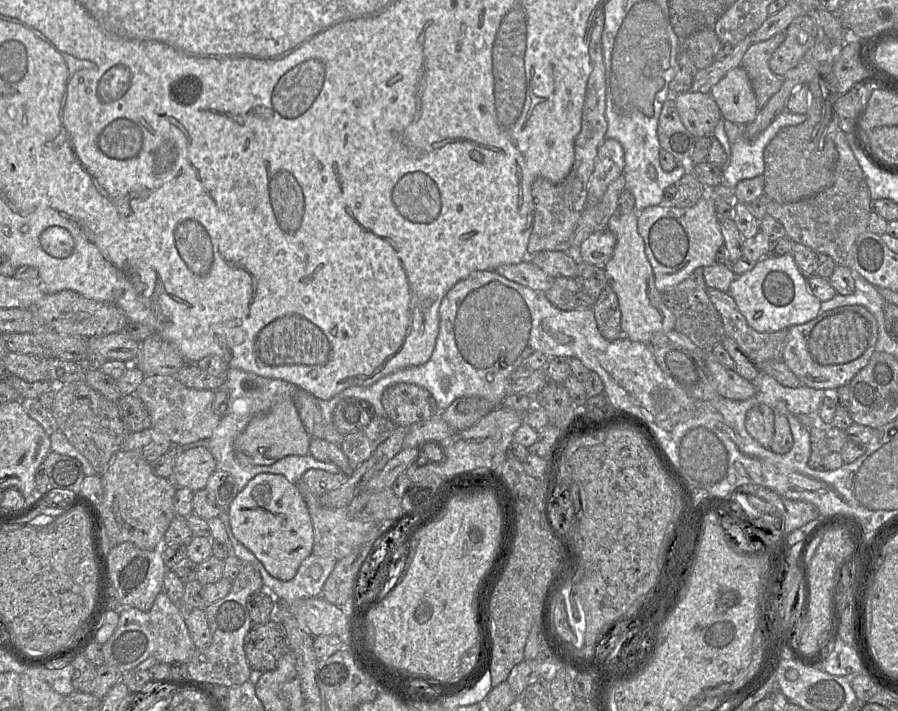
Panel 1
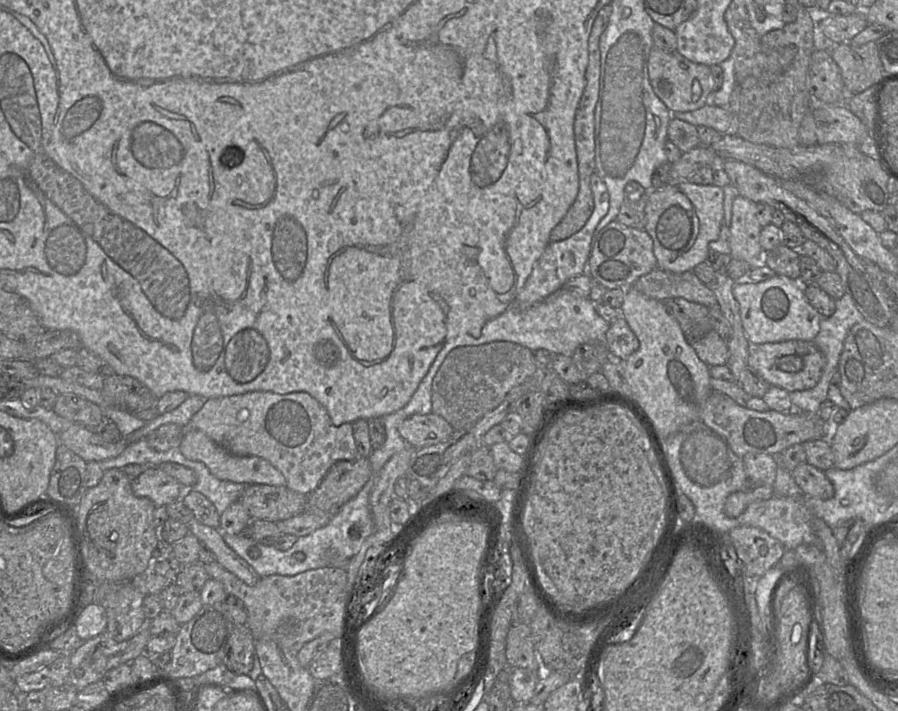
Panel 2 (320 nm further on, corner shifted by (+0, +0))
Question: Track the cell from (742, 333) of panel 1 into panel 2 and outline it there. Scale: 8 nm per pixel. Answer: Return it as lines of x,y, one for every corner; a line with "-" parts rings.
656,267
638,278
633,287
645,296
659,301
681,297
708,308
718,305
711,287
702,283
692,271
673,273

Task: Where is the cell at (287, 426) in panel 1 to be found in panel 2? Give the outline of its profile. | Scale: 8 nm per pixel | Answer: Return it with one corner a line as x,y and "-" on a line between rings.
193,430
184,435
178,448
185,458
203,463
210,473
219,480
244,484
287,485
282,472
269,461
258,456
233,455
213,442
200,430

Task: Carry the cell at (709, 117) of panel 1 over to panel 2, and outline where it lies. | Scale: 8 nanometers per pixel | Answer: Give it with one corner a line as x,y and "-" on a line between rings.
652,47
648,57
648,76
653,92
670,112
690,112
707,104
711,93
710,67
692,62
678,51
664,52

